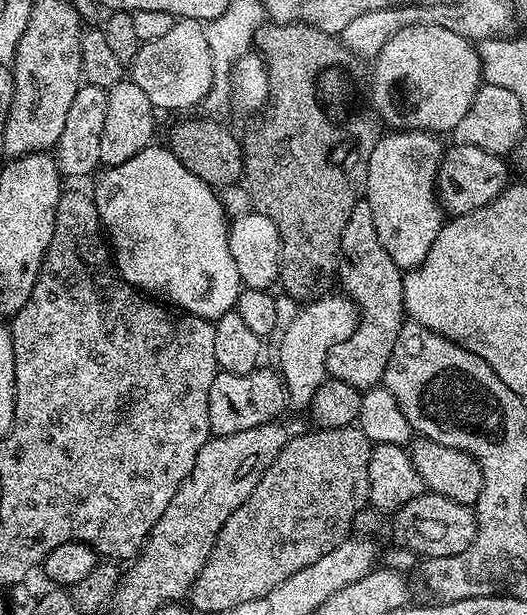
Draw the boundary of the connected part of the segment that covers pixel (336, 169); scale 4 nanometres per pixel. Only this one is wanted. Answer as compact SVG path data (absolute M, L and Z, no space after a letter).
M270 21L258 28L254 47L266 62L270 98L265 112L266 123L252 128L240 139L244 186L250 194L251 208L257 214L268 217L272 225L276 225L276 233L280 233L281 286L297 301L306 301L317 296L320 291L318 286L337 272L344 225L348 225L352 209L366 190L370 154L380 138L379 124L374 124L368 116L358 111L350 111L350 102L354 99L354 75L350 70L356 64L356 56L342 46L335 36L307 23Z

